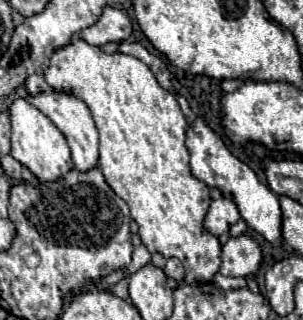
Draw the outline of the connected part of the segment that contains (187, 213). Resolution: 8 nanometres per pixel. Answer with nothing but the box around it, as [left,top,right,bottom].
[44,39,220,283]

